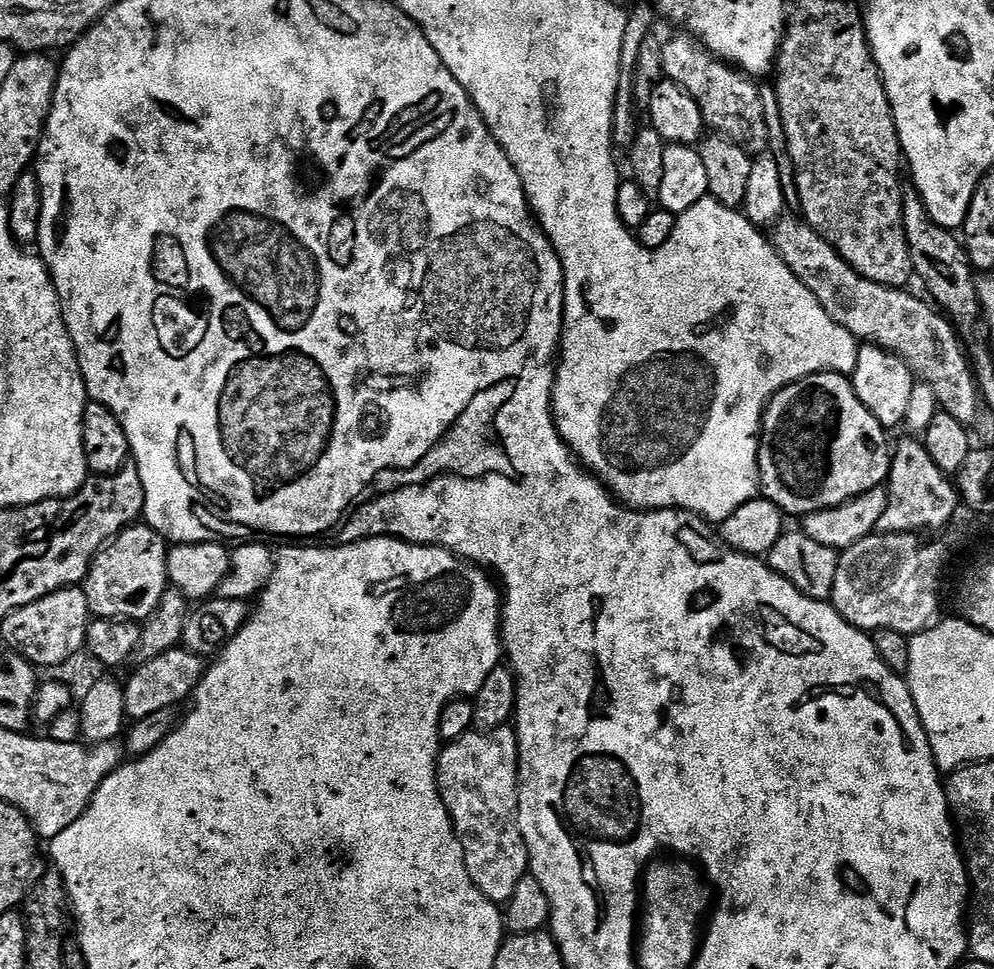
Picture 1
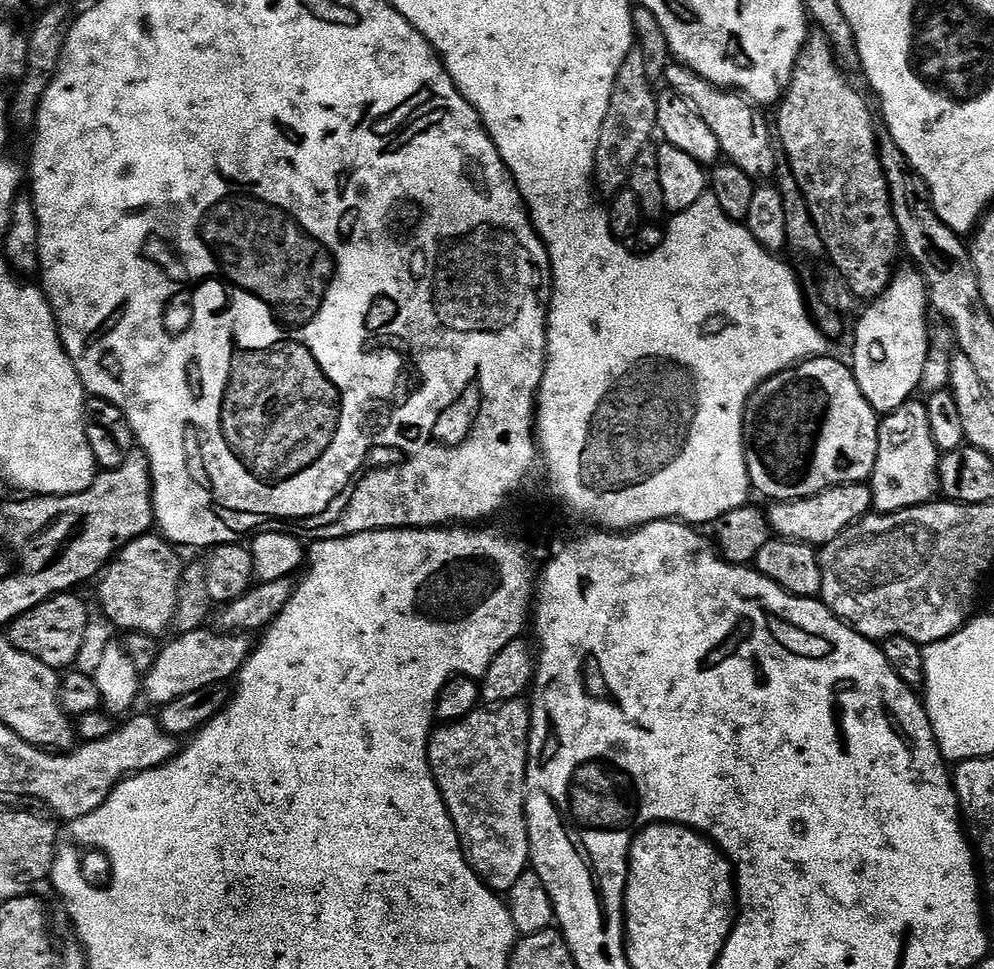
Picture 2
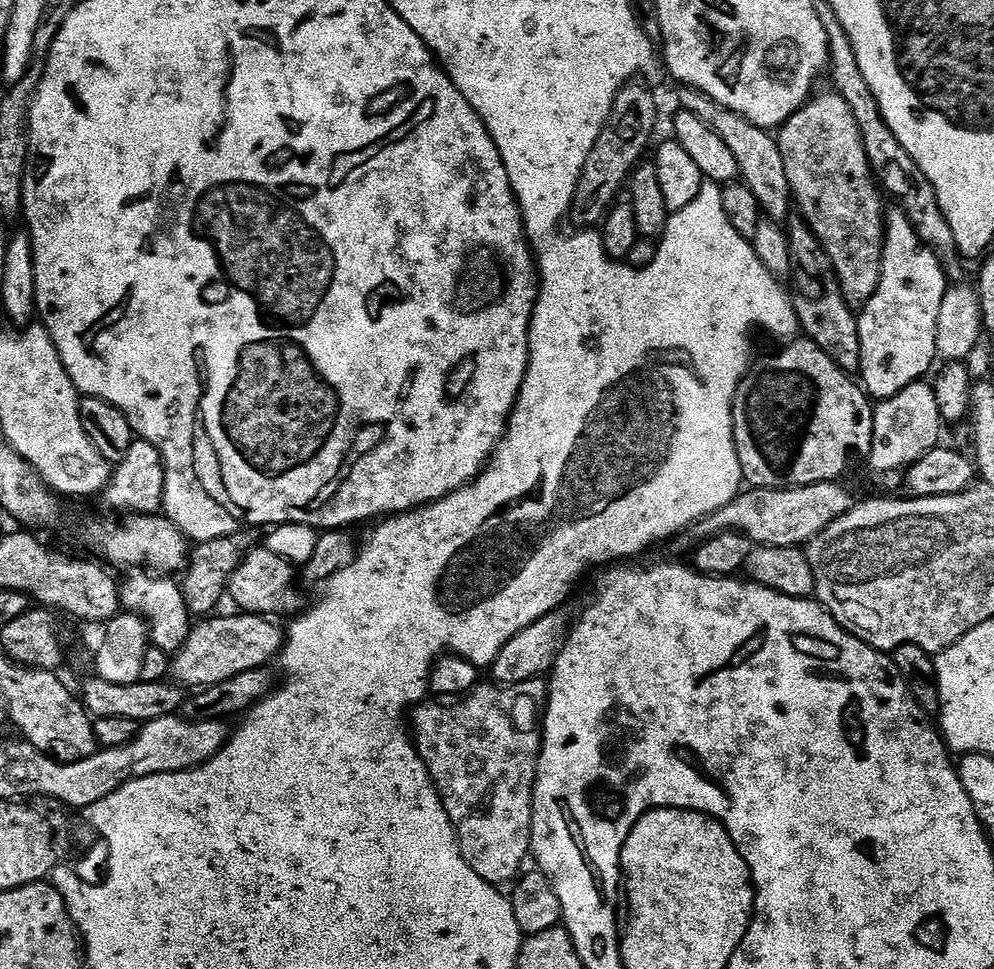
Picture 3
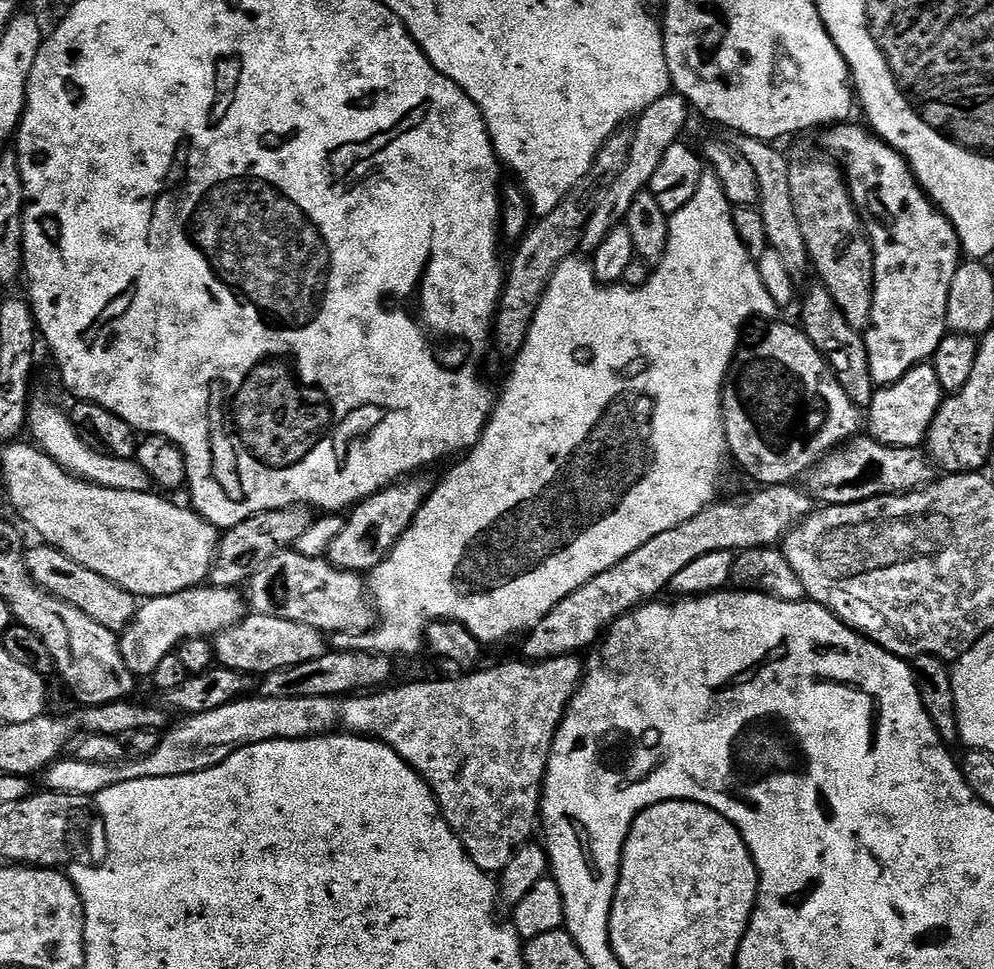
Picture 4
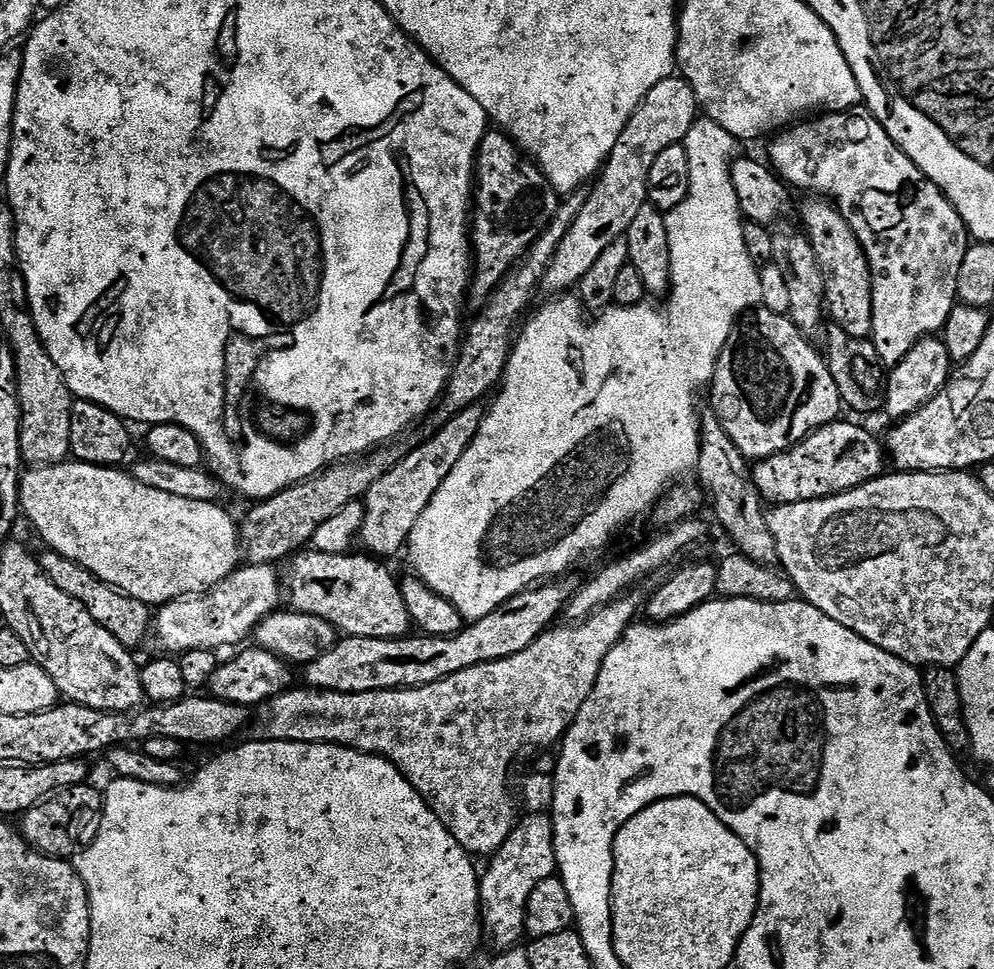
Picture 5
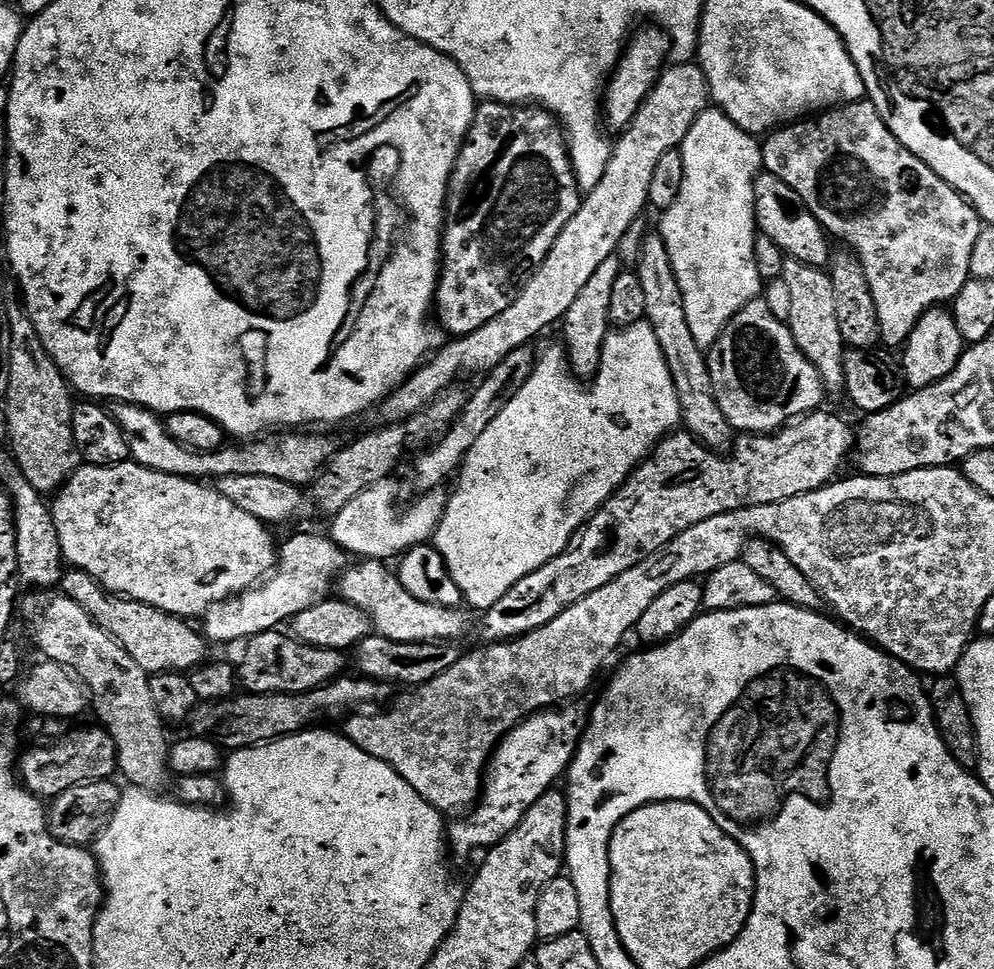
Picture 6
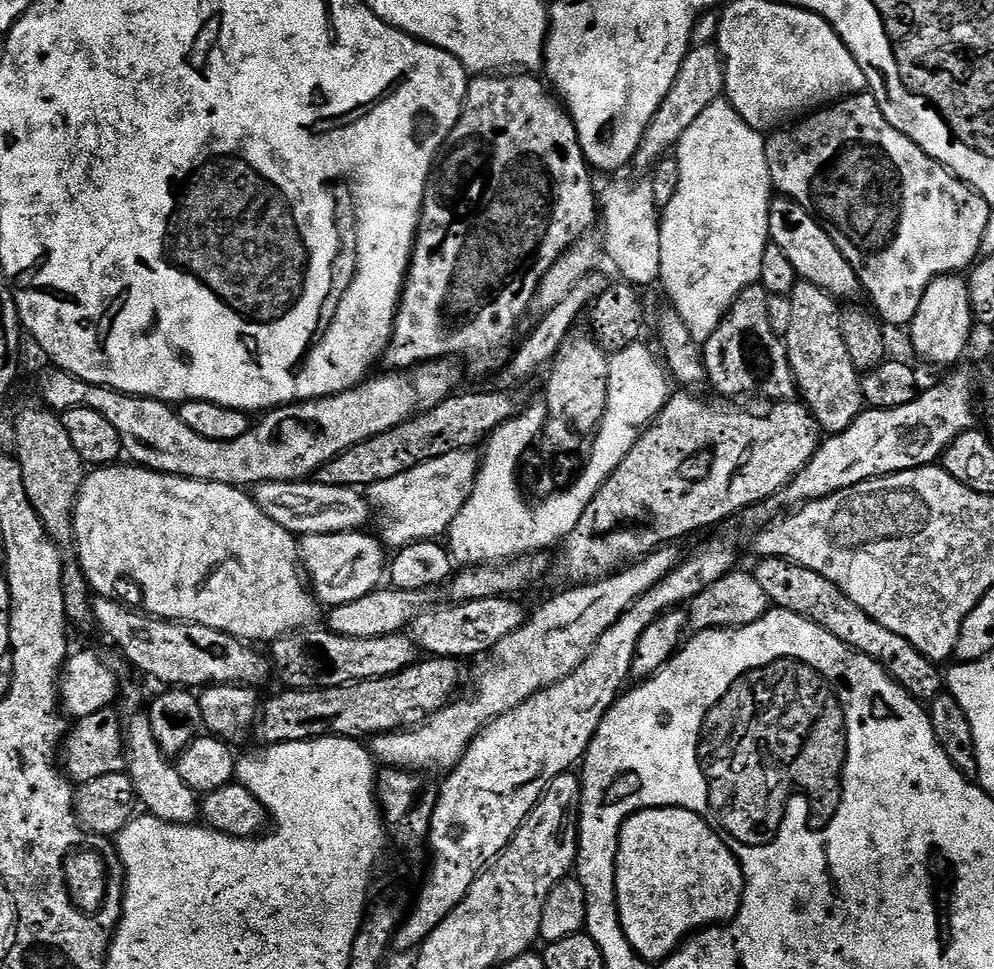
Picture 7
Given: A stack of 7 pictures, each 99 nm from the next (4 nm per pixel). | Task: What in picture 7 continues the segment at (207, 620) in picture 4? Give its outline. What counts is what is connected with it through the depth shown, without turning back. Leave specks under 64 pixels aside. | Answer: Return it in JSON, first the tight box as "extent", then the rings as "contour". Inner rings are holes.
{"extent":[299,530,386,606],"contour":[[[364,530],[335,532],[325,536],[306,536],[299,541],[300,563],[307,579],[310,581],[311,591],[321,605],[335,606],[346,602],[354,602],[358,598],[375,592],[377,588],[381,587],[383,580],[380,579],[383,576],[385,579],[386,576],[386,556],[384,560],[386,548],[375,535],[372,535],[373,537],[367,536],[366,533],[367,531]]]}

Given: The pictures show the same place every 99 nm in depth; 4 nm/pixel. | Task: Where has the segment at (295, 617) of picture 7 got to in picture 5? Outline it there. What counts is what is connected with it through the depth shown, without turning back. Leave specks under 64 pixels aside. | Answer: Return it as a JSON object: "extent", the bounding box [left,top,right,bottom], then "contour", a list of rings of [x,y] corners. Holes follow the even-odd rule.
{"extent":[20,462,242,606],"contour":[[[65,462],[63,464],[51,464],[45,468],[33,468],[29,467],[27,471],[20,477],[20,511],[25,521],[29,520],[30,523],[36,527],[36,532],[42,539],[48,543],[47,547],[51,551],[62,554],[66,558],[70,558],[74,562],[78,562],[82,566],[86,566],[86,570],[90,570],[96,575],[103,584],[109,584],[111,588],[116,588],[119,592],[123,592],[125,596],[133,596],[138,602],[147,604],[149,606],[163,606],[168,604],[172,600],[181,600],[184,596],[199,596],[201,592],[208,592],[215,584],[220,584],[227,576],[232,575],[237,568],[242,564],[242,545],[240,543],[240,530],[237,521],[232,521],[232,516],[226,509],[220,508],[219,503],[211,504],[210,502],[194,502],[194,498],[178,498],[175,494],[165,494],[163,490],[154,490],[154,486],[142,486],[134,477],[127,471],[121,470],[116,466],[105,466],[103,464],[81,464],[79,462]]]}

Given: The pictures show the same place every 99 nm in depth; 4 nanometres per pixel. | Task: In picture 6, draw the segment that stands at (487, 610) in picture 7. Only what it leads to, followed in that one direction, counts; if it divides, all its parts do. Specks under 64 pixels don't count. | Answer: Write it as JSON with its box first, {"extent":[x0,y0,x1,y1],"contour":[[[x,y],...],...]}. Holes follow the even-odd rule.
{"extent":[334,559,474,642],"contour":[[[361,559],[359,562],[345,568],[340,573],[334,585],[339,599],[345,600],[350,606],[358,606],[358,610],[362,610],[367,614],[372,619],[373,629],[379,635],[394,642],[434,642],[435,640],[441,642],[460,642],[460,639],[471,628],[473,631],[474,620],[472,624],[471,618],[467,616],[469,613],[463,607],[443,608],[442,606],[430,606],[430,602],[418,602],[418,598],[414,598],[414,594],[409,594],[406,591],[406,586],[402,586],[399,575],[393,569],[391,572],[388,568],[391,567],[387,563],[378,560]]]}

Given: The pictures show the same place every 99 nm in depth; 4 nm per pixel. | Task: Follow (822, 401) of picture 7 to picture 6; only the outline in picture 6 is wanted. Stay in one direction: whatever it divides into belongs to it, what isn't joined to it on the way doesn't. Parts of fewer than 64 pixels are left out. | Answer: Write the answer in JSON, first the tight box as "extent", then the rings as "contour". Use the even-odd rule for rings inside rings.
{"extent":[784,258,846,393],"contour":[[[788,258],[784,261],[786,286],[790,286],[790,318],[786,321],[798,350],[816,367],[829,393],[844,392],[844,353],[846,345],[842,330],[838,330],[838,309],[834,302],[834,282],[825,269],[806,266],[802,262]]]}

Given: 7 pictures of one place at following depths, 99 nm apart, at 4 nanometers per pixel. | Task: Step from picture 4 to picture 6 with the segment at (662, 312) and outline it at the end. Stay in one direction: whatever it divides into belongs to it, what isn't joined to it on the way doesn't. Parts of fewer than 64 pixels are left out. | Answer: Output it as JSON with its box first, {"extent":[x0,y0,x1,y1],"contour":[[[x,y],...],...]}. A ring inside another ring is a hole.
{"extent":[434,110,762,610],"contour":[[[706,110],[696,119],[694,126],[690,126],[690,134],[686,134],[686,138],[681,142],[678,150],[682,154],[682,162],[686,166],[686,178],[682,182],[682,190],[678,194],[674,206],[663,209],[661,216],[664,217],[660,220],[658,234],[666,242],[666,250],[670,250],[670,262],[674,262],[674,274],[678,274],[678,286],[682,286],[684,309],[686,310],[686,318],[690,322],[690,330],[694,330],[694,338],[700,343],[700,347],[707,350],[720,337],[724,327],[738,314],[738,310],[742,310],[742,306],[757,299],[762,292],[762,281],[758,274],[758,266],[754,262],[754,242],[758,235],[754,186],[756,185],[756,177],[762,172],[762,148],[757,137],[749,136],[734,122],[730,122],[730,118],[725,112]],[[647,322],[630,326],[619,334],[609,334],[604,343],[600,369],[589,383],[592,385],[589,388],[583,388],[580,384],[583,383],[573,376],[569,369],[563,347],[556,346],[556,348],[546,349],[545,352],[541,351],[537,355],[536,365],[530,378],[526,378],[526,386],[522,386],[522,390],[518,390],[518,394],[514,394],[514,398],[510,398],[510,402],[506,402],[506,410],[502,410],[502,414],[498,414],[498,418],[494,418],[494,422],[490,422],[490,426],[486,426],[486,430],[479,436],[478,442],[474,442],[474,446],[470,446],[470,454],[466,454],[458,473],[458,479],[455,481],[455,483],[457,482],[456,489],[451,489],[444,517],[436,527],[434,547],[446,562],[450,578],[454,578],[454,582],[460,593],[464,595],[469,609],[487,610],[490,606],[494,606],[494,602],[498,602],[498,598],[502,598],[502,594],[506,594],[506,590],[510,590],[515,584],[522,582],[522,578],[526,578],[526,574],[534,574],[534,570],[538,570],[542,566],[546,566],[546,562],[558,558],[558,554],[562,554],[562,550],[566,550],[566,546],[574,538],[574,534],[580,531],[587,524],[588,519],[628,481],[629,476],[636,471],[639,464],[644,463],[652,455],[652,449],[681,423],[680,403],[678,402],[678,394],[674,390],[674,378],[670,378],[670,370],[666,366],[662,346],[658,346],[658,338],[654,338],[654,330]]]}

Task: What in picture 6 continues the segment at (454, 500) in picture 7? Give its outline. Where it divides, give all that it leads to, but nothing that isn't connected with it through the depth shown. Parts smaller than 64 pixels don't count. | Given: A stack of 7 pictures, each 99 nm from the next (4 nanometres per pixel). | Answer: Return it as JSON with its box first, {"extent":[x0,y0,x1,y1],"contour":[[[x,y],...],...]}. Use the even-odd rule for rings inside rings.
{"extent":[330,478,449,562],"contour":[[[389,478],[362,490],[362,494],[350,498],[350,502],[346,502],[346,506],[342,506],[342,510],[338,510],[331,517],[332,532],[330,531],[330,539],[343,552],[347,552],[349,557],[392,562],[407,552],[409,548],[429,543],[435,537],[436,527],[442,522],[444,511],[448,505],[449,493],[443,487],[429,488],[420,494],[420,497],[409,508],[400,509],[396,505],[396,484],[394,481],[395,479]]]}

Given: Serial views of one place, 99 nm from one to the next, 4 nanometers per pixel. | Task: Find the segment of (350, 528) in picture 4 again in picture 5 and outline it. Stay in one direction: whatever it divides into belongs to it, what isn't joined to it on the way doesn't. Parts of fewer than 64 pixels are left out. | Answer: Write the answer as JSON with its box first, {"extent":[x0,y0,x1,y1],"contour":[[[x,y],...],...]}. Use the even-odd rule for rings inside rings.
{"extent":[358,406,485,558],"contour":[[[480,406],[462,410],[432,434],[436,436],[422,441],[413,452],[412,449],[405,451],[403,458],[385,476],[378,478],[374,486],[370,486],[362,500],[364,522],[358,537],[359,543],[364,543],[365,553],[376,558],[388,558],[384,556],[405,551],[414,526],[418,526],[418,518],[422,518],[422,510],[430,506],[430,498],[438,494],[438,486],[446,482],[450,470],[458,466],[462,454],[466,454],[470,442],[474,442],[485,415],[485,409]]]}

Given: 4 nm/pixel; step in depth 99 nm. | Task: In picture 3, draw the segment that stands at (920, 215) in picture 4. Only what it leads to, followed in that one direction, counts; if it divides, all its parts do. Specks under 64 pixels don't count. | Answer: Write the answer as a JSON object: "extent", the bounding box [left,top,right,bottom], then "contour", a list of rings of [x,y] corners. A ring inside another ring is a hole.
{"extent":[858,210,950,401],"contour":[[[899,210],[889,211],[884,225],[884,253],[882,254],[882,274],[874,298],[864,305],[859,313],[858,338],[860,339],[859,383],[873,401],[889,400],[894,394],[906,390],[906,386],[923,381],[928,371],[933,371],[932,363],[937,363],[935,332],[938,326],[938,312],[943,296],[950,287],[936,251],[928,248],[918,238],[911,222]]]}

